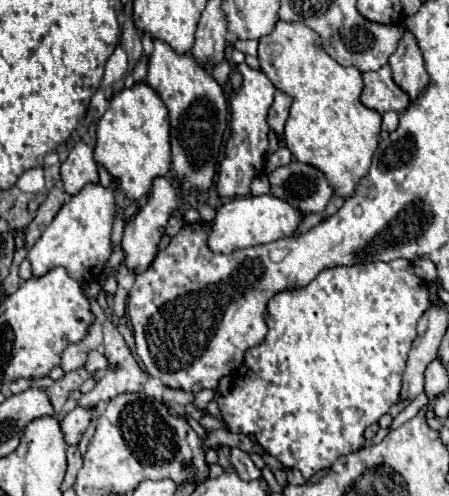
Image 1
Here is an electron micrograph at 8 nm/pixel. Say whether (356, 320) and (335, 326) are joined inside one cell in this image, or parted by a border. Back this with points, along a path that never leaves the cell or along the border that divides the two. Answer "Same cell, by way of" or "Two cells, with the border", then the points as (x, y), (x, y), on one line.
Same cell, by way of (347, 331)

